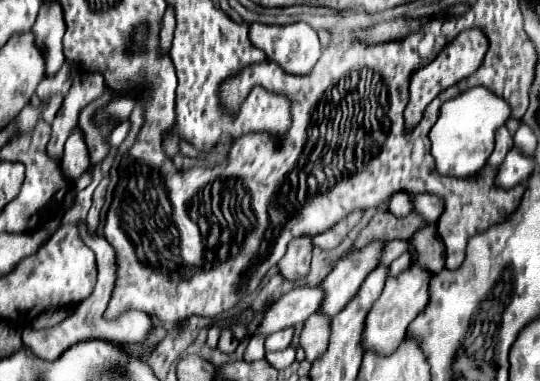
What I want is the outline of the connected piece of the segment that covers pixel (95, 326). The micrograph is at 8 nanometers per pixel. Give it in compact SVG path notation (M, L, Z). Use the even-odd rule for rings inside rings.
M85 222L77 224L81 230L81 238L85 240L85 244L95 252L97 258L97 286L93 290L91 296L87 296L81 304L77 304L77 310L67 316L61 324L49 328L49 330L33 330L31 326L27 326L21 332L21 340L27 348L31 348L31 352L35 352L37 356L45 358L45 360L57 360L57 356L61 356L61 352L65 352L65 348L69 348L69 344L79 344L81 340L113 340L113 342L141 342L145 340L149 328L151 328L151 318L145 312L123 312L121 316L117 316L117 320L105 320L105 308L109 304L109 296L113 294L113 284L117 282L117 256L111 248L111 244L101 238L101 236L89 236L87 234L87 226Z

